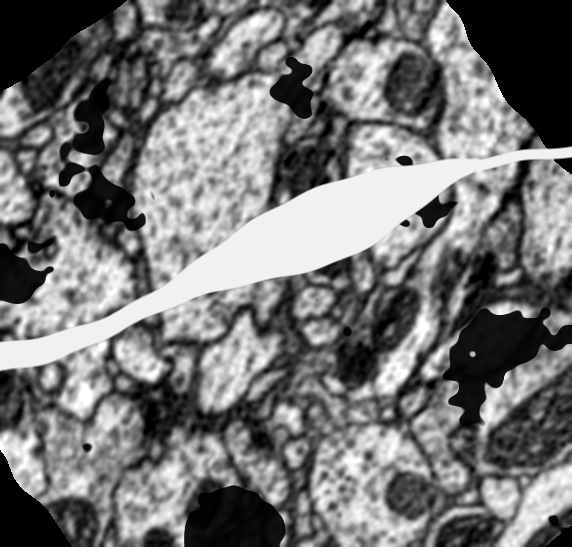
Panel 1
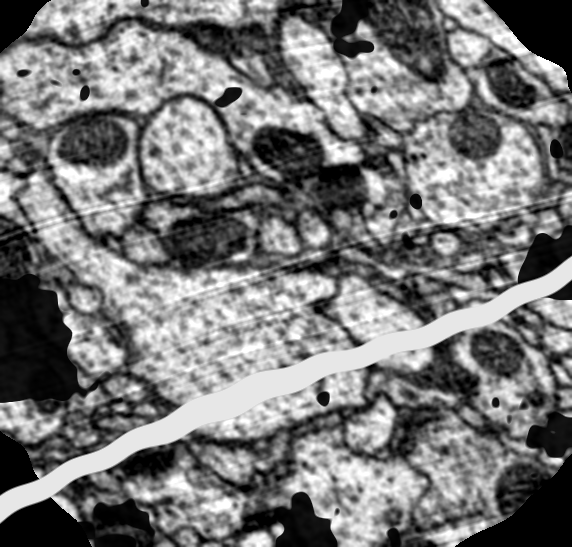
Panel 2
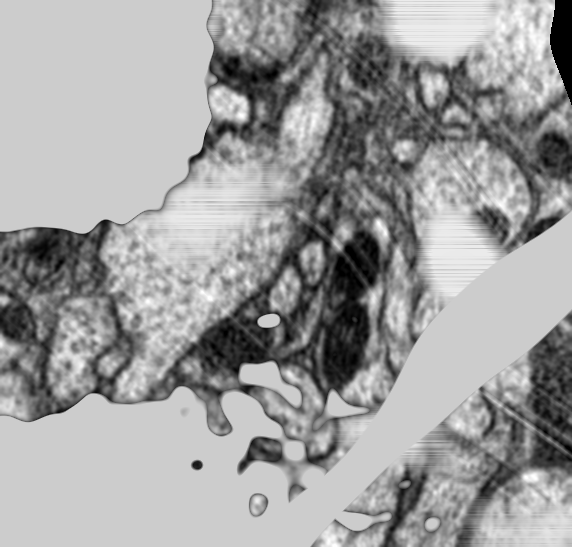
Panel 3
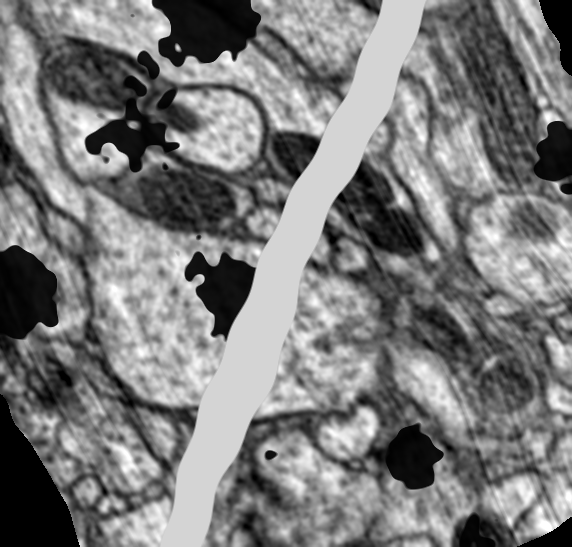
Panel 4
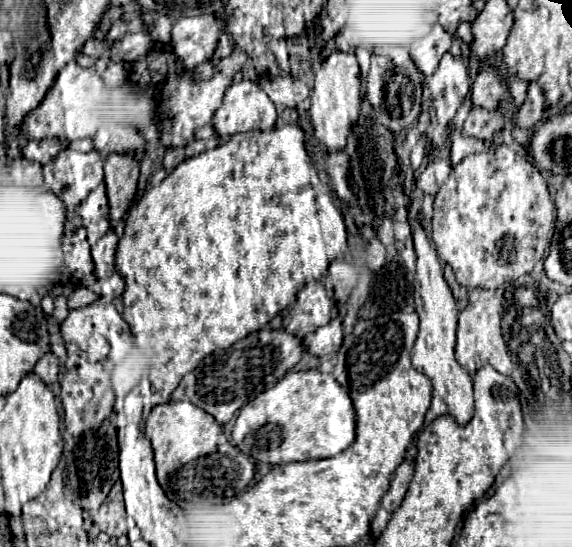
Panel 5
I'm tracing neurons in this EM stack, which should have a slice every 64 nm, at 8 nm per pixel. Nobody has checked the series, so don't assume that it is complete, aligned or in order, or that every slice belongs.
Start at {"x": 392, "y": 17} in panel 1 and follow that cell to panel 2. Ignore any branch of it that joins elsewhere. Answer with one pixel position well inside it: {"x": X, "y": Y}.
{"x": 18, "y": 165}

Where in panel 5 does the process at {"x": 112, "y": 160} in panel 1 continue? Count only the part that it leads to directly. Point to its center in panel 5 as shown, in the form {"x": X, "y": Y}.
{"x": 121, "y": 176}

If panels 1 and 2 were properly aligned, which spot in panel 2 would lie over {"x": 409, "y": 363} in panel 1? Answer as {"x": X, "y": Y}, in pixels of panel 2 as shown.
{"x": 336, "y": 136}

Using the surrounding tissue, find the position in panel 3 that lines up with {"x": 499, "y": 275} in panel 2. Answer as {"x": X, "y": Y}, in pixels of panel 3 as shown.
{"x": 415, "y": 95}

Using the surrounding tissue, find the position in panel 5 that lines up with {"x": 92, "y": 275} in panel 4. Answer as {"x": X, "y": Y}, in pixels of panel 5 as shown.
{"x": 135, "y": 342}

